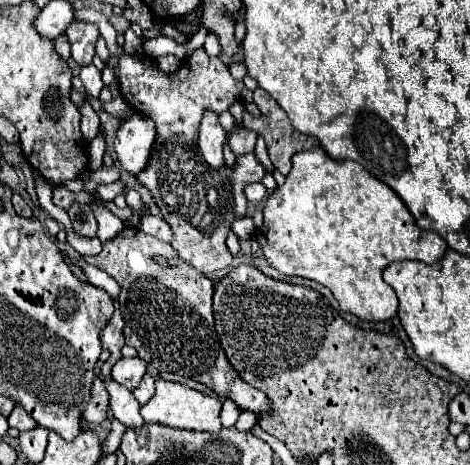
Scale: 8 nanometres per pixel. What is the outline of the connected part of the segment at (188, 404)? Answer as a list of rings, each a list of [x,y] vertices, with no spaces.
[[[157,378],[155,382],[157,392],[155,396],[141,406],[141,416],[145,418],[145,422],[161,422],[173,428],[189,428],[189,430],[205,430],[205,432],[217,432],[221,430],[221,420],[219,420],[219,412],[221,412],[221,400],[207,396],[203,392],[197,392],[189,386],[183,384],[175,384],[175,382],[167,382]]]

